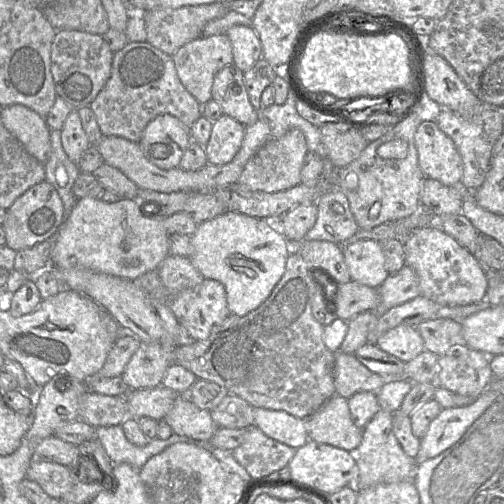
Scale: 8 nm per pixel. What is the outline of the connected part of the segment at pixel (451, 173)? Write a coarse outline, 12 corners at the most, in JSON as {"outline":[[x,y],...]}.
{"outline":[[434,121],[414,136],[427,178],[459,187],[463,161]]}

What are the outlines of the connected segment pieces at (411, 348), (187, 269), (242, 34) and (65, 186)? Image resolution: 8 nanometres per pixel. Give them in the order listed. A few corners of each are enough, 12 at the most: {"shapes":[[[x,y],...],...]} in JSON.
{"shapes":[[[399,325],[375,344],[406,363],[425,350],[415,326]],[[168,254],[157,271],[169,289],[204,280],[189,258]],[[252,25],[232,26],[233,64],[242,72],[262,58]],[[50,130],[45,180],[63,202],[65,221],[77,201],[73,185],[81,172]]]}

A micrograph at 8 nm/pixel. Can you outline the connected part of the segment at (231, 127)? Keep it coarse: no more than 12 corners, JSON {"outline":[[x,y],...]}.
{"outline":[[223,114],[205,146],[208,164],[233,160],[245,127]]}

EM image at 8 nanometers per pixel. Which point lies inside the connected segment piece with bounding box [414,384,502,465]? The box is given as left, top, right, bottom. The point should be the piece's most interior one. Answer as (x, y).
(447, 428)

